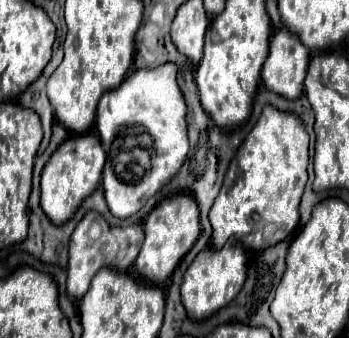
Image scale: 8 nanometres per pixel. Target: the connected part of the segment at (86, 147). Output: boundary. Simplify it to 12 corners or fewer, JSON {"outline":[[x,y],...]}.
{"outline":[[72,136],[44,166],[40,206],[70,220],[98,188],[104,148]]}

